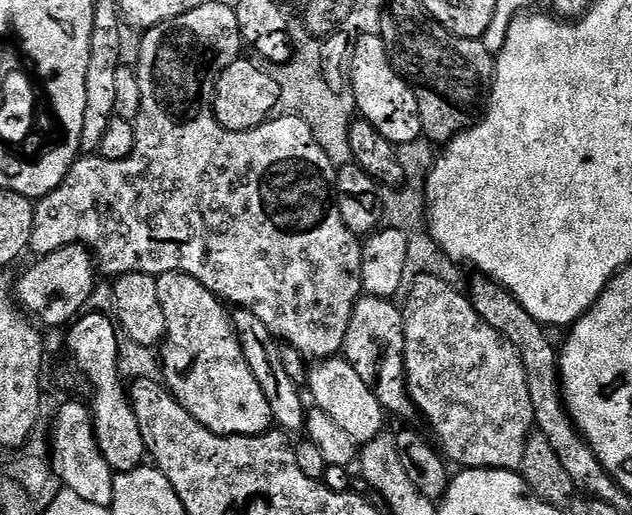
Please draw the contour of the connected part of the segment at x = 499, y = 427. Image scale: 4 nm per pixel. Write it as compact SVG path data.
M423 273L421 277L415 280L414 287L411 288L410 295L407 296L406 302L404 301L404 305L402 306L402 315L404 316L406 387L410 390L410 399L414 402L417 413L419 415L423 414L426 417L426 422L430 425L431 430L429 430L429 433L435 439L438 437L442 442L450 442L450 454L448 453L448 458L453 465L455 462L458 468L521 471L522 461L524 460L524 448L528 444L530 435L535 433L536 427L534 425L532 396L528 392L528 376L524 376L524 364L520 360L516 348L512 348L512 344L508 344L506 337L500 332L496 332L496 328L492 328L492 324L488 324L482 319L476 312L476 308L472 308L469 297L463 291L449 287L443 278L437 278L436 275Z

